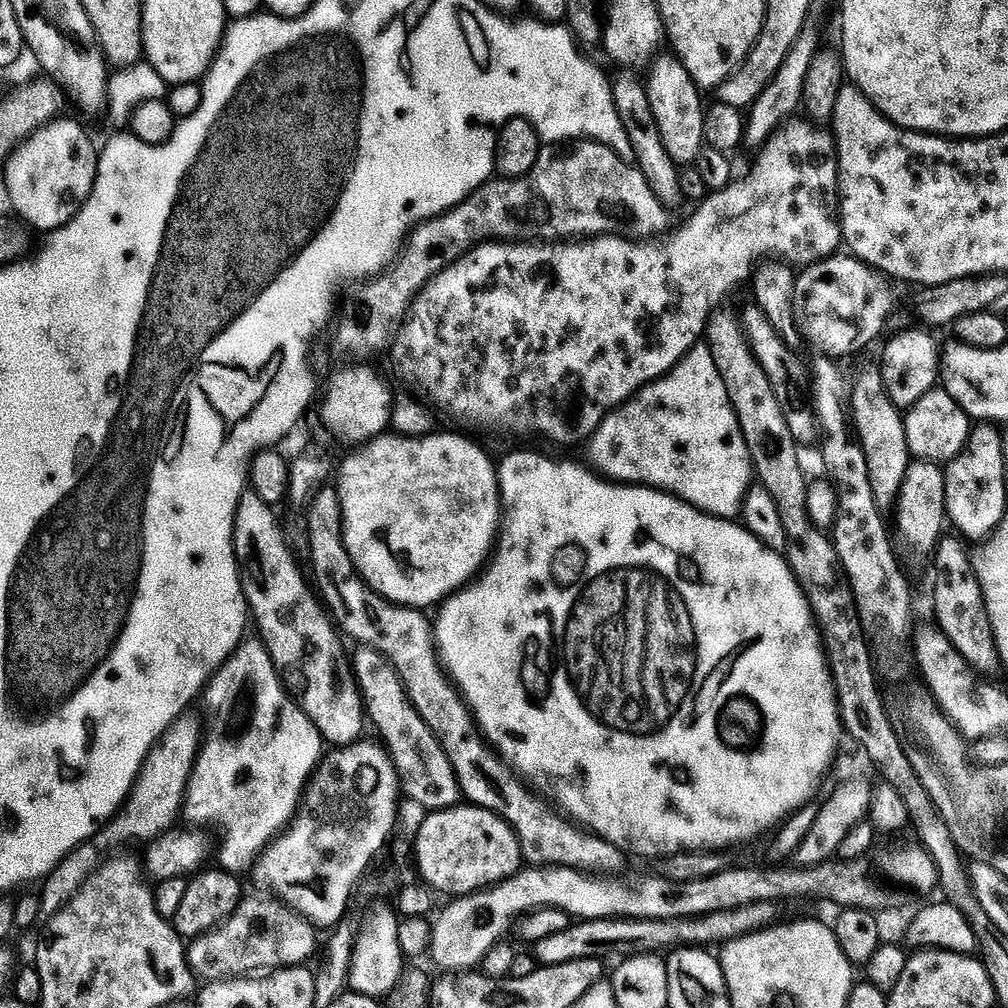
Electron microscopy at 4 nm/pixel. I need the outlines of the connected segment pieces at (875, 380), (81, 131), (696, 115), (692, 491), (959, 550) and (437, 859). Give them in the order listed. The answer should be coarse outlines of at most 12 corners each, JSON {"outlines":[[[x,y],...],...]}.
{"outlines":[[[879,367],[852,388],[854,436],[881,510],[914,457]],[[57,118],[3,169],[28,228],[65,228],[88,201],[98,148]],[[675,54],[646,79],[663,146],[677,166],[706,148],[706,104]],[[707,343],[608,413],[601,477],[735,521],[752,455]],[[945,535],[935,623],[971,668],[1001,667],[973,557]],[[428,812],[414,839],[419,879],[448,898],[521,871],[501,816]]]}

